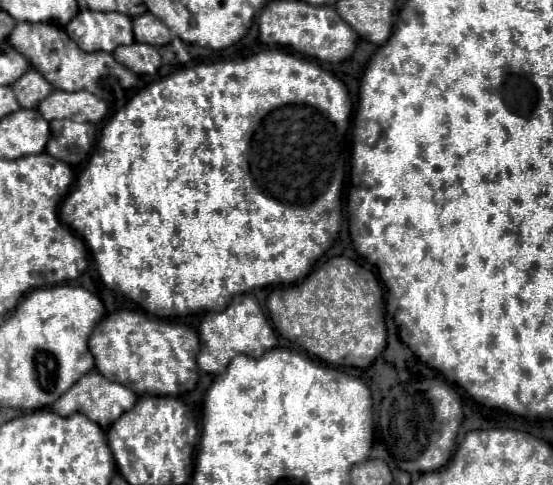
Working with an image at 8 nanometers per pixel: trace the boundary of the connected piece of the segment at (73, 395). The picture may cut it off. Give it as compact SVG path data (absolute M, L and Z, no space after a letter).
M91 370L87 372L77 384L71 386L71 390L67 390L53 406L51 410L59 416L69 416L73 412L81 412L85 414L87 418L91 418L93 422L97 422L103 430L107 430L111 426L111 422L115 422L121 414L125 414L127 410L131 410L137 402L137 394L123 386L123 384L117 384L117 382L109 382L107 378L103 378L97 370Z

